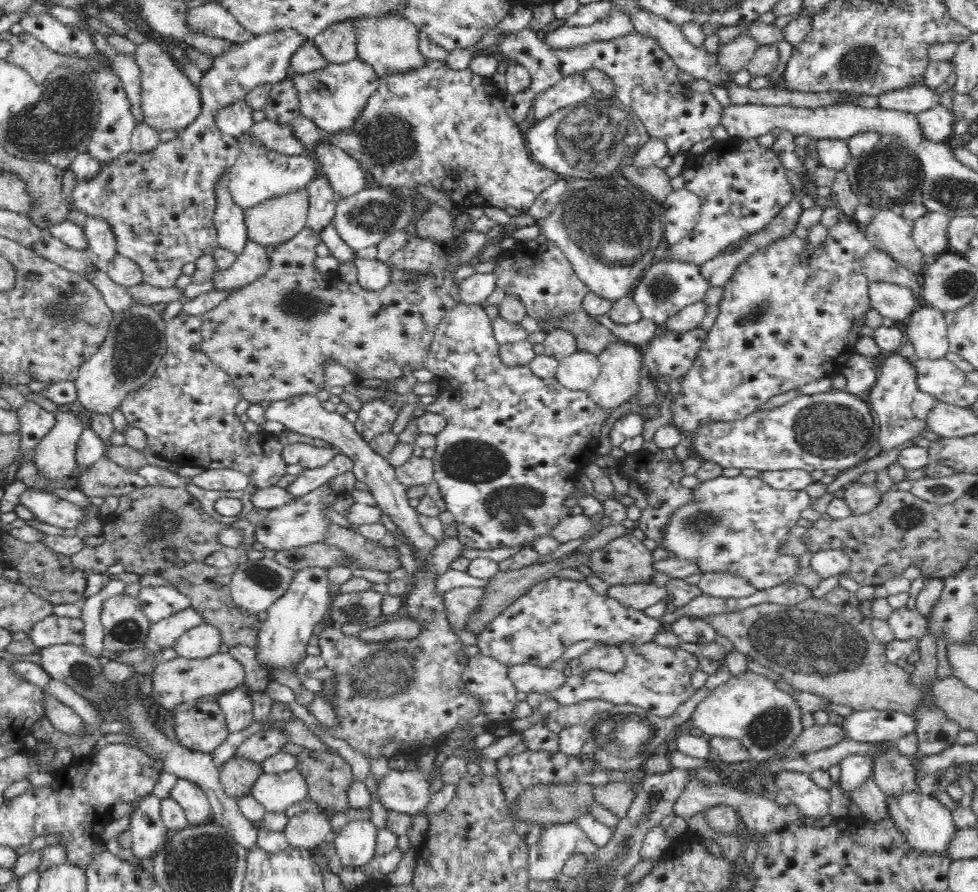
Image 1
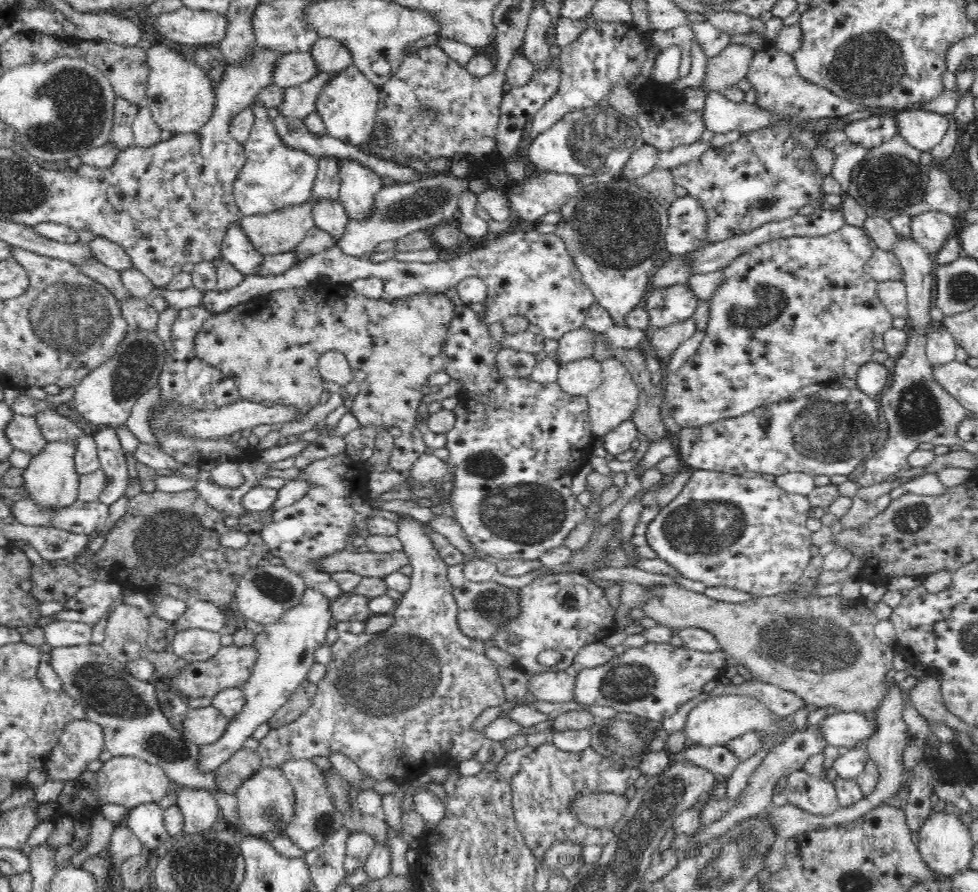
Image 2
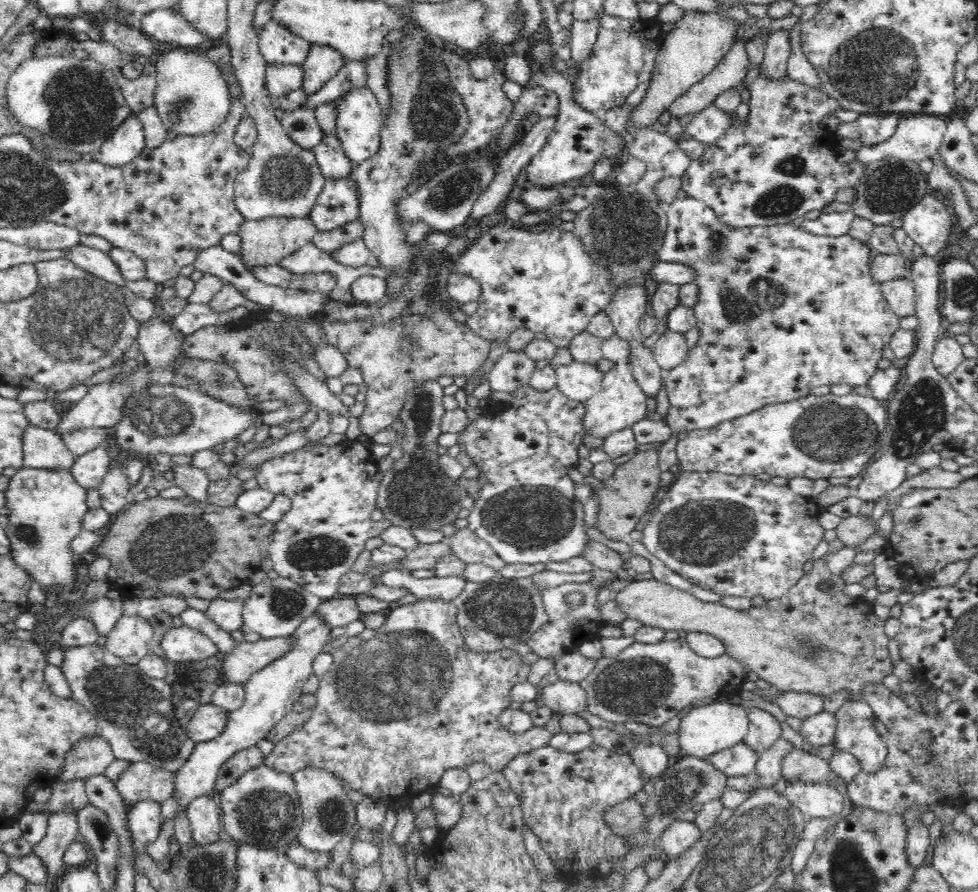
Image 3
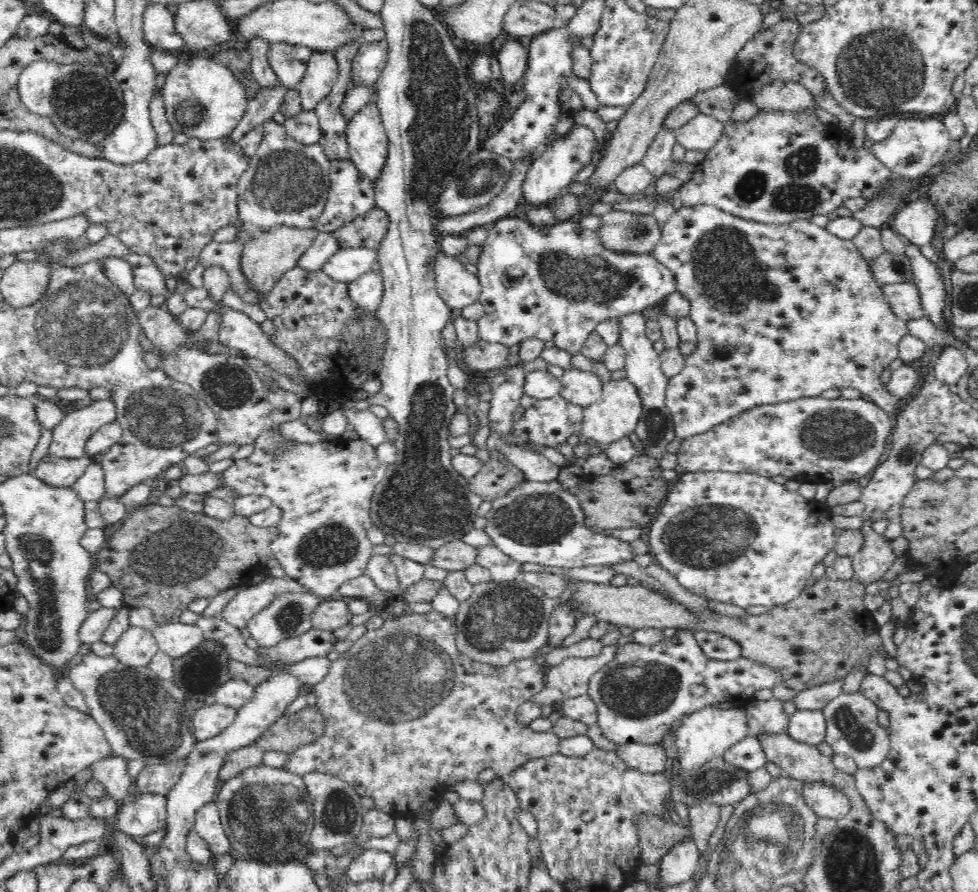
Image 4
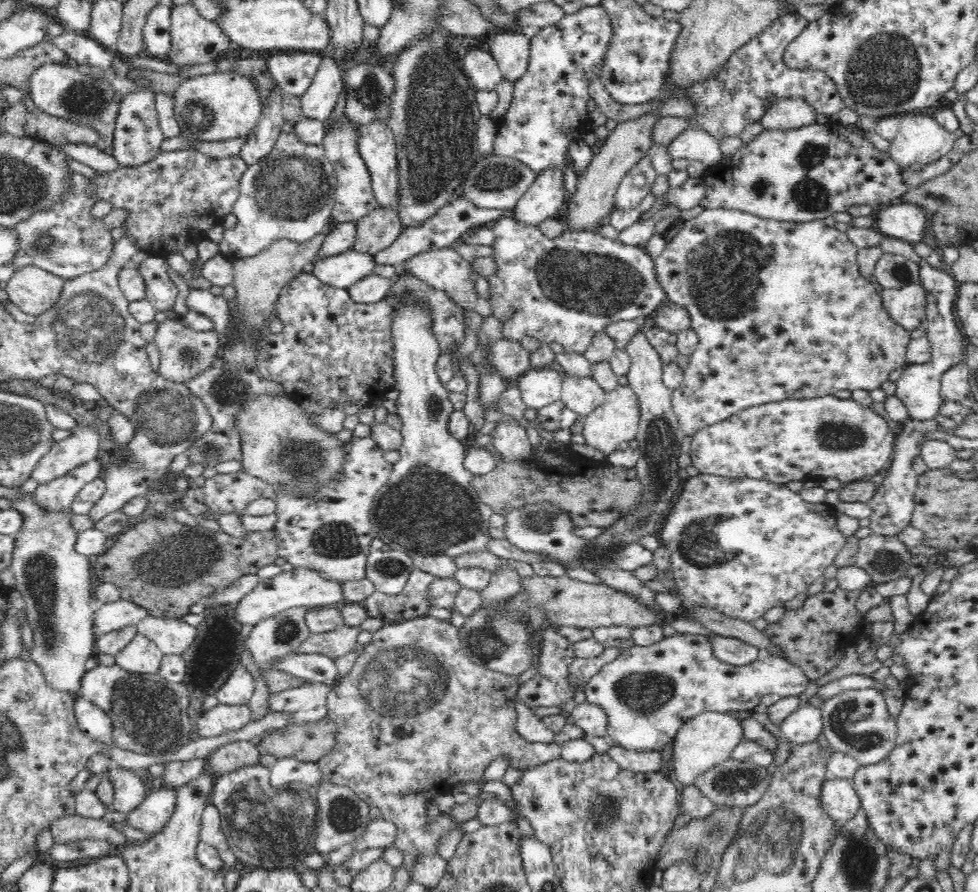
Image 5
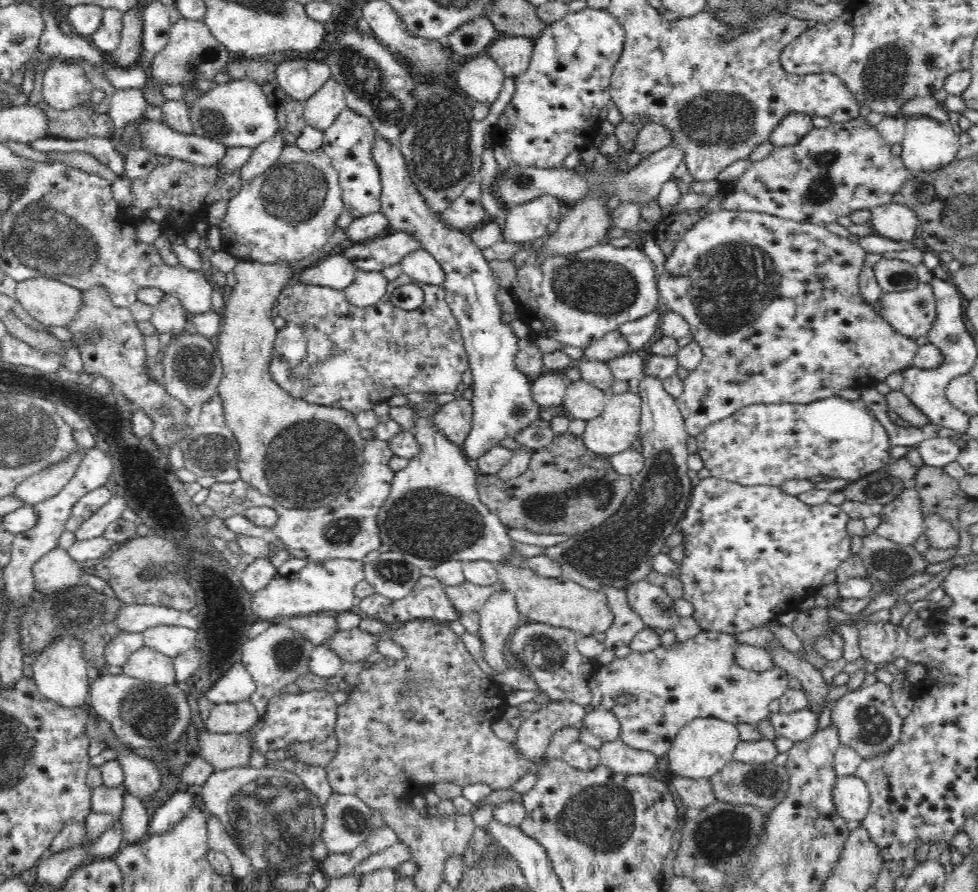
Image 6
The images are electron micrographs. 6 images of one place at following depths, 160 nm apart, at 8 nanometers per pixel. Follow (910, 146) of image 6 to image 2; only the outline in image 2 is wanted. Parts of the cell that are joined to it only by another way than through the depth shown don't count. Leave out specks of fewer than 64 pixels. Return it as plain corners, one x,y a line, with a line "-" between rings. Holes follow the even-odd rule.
922,108
895,111
894,115
898,121
898,134
920,152
928,152
938,146
950,128
945,115
-
847,139
843,144
835,146
832,151
836,154
836,159
831,175
841,184
845,196
852,182
852,170
864,160
868,149

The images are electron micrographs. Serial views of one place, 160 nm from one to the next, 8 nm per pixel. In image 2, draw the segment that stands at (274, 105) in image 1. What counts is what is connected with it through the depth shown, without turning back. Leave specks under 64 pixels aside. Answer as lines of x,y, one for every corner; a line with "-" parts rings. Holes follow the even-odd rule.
318,73
312,80
284,88
284,102
278,106
279,114
287,118
306,119
311,112
316,111
316,100
336,73

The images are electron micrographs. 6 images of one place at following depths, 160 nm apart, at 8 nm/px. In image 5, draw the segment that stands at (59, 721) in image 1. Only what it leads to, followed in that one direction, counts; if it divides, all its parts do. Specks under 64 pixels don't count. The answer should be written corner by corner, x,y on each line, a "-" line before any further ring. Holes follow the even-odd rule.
113,764
108,769
108,775
114,785
111,810
122,814
130,814
132,810
136,810
147,794
140,777
130,769

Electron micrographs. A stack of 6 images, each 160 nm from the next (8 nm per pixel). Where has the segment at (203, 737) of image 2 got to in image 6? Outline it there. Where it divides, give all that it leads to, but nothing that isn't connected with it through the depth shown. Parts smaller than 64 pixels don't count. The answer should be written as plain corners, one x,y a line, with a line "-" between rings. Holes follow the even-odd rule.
250,699
241,700
215,705
203,727
214,733
242,734
248,733
260,718
258,709

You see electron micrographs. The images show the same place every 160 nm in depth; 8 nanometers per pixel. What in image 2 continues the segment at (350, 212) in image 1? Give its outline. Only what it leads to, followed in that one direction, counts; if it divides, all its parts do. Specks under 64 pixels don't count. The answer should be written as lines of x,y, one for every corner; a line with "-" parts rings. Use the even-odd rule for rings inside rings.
434,175
420,179
417,183
386,183
376,194
372,216
358,222
351,219
346,232
337,242
344,254
365,258
376,250
378,244
388,240
398,241
404,236
418,230
430,231
438,224
457,221
459,213
458,200
460,194
469,188
470,179
449,175

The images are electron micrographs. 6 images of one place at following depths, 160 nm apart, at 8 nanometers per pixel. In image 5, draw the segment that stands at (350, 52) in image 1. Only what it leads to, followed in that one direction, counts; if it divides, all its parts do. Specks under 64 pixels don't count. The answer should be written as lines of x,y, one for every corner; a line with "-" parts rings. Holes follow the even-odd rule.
324,58
312,84
301,96
304,117
326,123
334,112
334,106
344,90
344,80
339,64
334,58

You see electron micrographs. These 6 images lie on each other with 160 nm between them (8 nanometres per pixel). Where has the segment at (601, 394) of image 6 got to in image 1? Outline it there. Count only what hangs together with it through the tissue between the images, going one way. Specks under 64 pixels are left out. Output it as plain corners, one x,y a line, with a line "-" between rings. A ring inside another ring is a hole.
579,350
559,361
556,378
568,390
584,391
598,380
600,370
600,361
595,354

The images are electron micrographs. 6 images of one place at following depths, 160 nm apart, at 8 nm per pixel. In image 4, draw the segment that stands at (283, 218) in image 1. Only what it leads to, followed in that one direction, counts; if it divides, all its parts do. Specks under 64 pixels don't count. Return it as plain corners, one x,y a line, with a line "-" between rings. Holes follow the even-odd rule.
276,226
266,232
260,232
256,238
244,243
241,254
242,273
251,289
257,294
268,296
270,290
276,286
276,282
286,272
297,268
302,254
310,248
319,231
315,228
288,228
287,226

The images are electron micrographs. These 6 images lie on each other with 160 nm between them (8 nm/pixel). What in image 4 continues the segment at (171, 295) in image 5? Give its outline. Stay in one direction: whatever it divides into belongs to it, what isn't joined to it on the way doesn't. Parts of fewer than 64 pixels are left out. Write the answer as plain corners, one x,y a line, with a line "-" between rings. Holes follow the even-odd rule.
130,251
125,258
132,266
134,284
138,290
147,292
155,302
163,297
168,297
167,278
162,275
162,270
151,260
150,256

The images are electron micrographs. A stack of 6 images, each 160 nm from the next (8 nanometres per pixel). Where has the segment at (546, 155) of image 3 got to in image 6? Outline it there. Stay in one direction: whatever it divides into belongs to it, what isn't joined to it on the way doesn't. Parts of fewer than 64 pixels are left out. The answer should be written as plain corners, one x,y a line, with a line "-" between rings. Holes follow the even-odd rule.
551,194
538,196
530,202
506,208
505,225
501,232
504,242
531,242
544,236
548,224
560,218
562,202

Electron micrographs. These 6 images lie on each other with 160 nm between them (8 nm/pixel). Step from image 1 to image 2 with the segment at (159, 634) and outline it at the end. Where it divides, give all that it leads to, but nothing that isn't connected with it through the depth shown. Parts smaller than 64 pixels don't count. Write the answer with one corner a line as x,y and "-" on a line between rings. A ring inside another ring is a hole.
192,600
189,608
181,620
172,622
176,631
186,629
202,629
221,632
226,624
227,616
216,604
206,601

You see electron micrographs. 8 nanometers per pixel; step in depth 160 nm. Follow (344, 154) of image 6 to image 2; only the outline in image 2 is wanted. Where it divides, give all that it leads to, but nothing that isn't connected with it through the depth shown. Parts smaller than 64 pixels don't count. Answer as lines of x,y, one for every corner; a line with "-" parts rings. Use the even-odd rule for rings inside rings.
322,199
313,203
315,226
330,233
336,242
346,232
346,226
351,218
340,199

